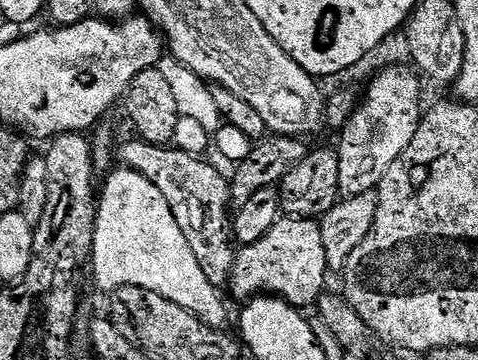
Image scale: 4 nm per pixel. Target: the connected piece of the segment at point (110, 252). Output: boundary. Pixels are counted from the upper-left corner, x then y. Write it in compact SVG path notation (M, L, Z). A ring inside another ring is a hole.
M113 168L108 171L109 179L105 187L100 187L97 198L97 219L93 225L93 253L91 255L91 274L93 282L101 290L112 292L124 286L147 288L147 292L159 292L163 300L171 300L171 304L179 304L179 308L187 308L203 324L214 328L224 327L229 318L229 310L221 299L222 291L207 280L203 268L199 268L199 260L195 260L195 252L191 252L191 244L187 244L187 236L183 236L183 228L175 220L175 212L171 212L171 204L167 204L167 196L147 180L139 172L128 168Z

